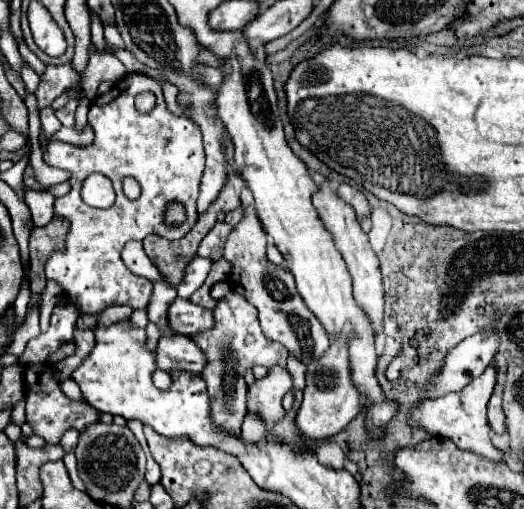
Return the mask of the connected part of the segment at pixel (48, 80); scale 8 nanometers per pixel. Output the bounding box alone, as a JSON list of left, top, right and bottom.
[35,52,79,110]

